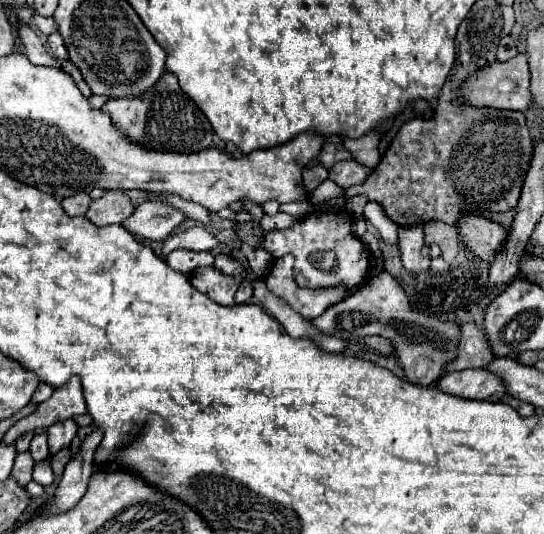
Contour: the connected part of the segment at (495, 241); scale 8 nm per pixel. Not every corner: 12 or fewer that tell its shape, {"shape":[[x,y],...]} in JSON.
{"shape":[[463,216],[459,240],[493,264],[505,246],[505,228],[479,216]]}

